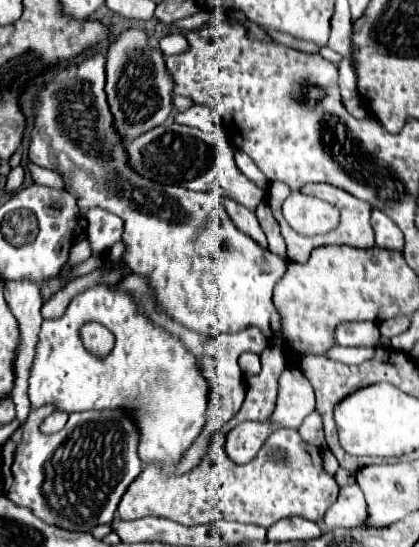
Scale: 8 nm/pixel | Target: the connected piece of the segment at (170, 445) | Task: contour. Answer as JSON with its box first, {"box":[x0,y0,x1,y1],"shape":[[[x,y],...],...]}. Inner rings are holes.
{"box":[29,285,209,469],"shape":[[[97,285],[79,293],[67,307],[65,315],[59,319],[43,321],[39,341],[35,347],[35,359],[29,371],[29,401],[33,407],[45,403],[55,405],[59,411],[89,411],[89,409],[113,409],[125,407],[139,427],[139,457],[147,465],[157,465],[159,469],[171,469],[179,463],[183,453],[191,447],[195,437],[205,425],[205,413],[209,407],[209,385],[195,367],[195,357],[183,347],[177,337],[171,337],[163,329],[151,325],[143,313],[137,309],[135,301],[123,293],[113,291],[109,285]],[[87,321],[97,321],[105,325],[115,335],[115,347],[109,357],[95,359],[83,347],[79,339],[79,327]]]}

